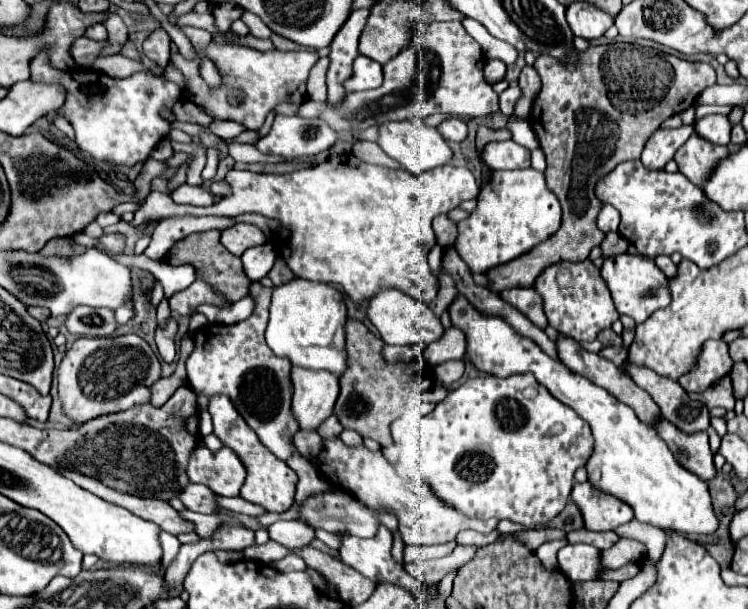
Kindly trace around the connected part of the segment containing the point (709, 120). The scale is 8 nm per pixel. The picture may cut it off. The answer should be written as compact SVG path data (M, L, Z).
M710 114L710 116L704 116L696 122L694 126L696 134L700 134L702 138L714 142L714 144L728 144L730 142L730 130L732 130L732 124L728 122L728 116L722 116L722 114Z

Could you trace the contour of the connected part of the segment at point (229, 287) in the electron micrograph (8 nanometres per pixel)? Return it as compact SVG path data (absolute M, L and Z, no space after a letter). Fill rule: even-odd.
M206 230L206 232L198 232L198 234L190 234L184 240L180 240L176 244L176 252L166 256L166 262L172 266L180 266L180 264L190 264L194 266L196 274L202 276L204 282L208 282L216 292L220 292L224 296L226 302L234 304L240 298L248 296L248 276L242 270L242 262L238 256L228 254L228 250L220 244L220 234L222 230Z

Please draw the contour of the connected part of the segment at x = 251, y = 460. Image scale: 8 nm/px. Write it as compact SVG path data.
M224 394L210 396L208 412L214 422L214 434L218 438L222 438L224 446L230 446L232 450L236 450L236 454L240 454L240 458L244 458L244 466L248 466L248 478L240 490L240 498L262 506L266 512L286 512L294 504L294 494L296 494L296 484L298 484L296 472L286 462L278 460L256 438L256 432L244 422L244 418L240 418L240 414L236 412L236 408L232 406L232 400L228 396L224 396Z

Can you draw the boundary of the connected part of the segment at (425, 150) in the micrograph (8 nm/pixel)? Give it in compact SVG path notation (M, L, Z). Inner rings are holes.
M408 118L400 122L384 122L378 126L378 146L396 162L402 164L412 174L422 174L430 168L436 168L440 164L446 164L452 158L452 150L448 142L440 136L440 132L428 124L424 124L420 118Z

